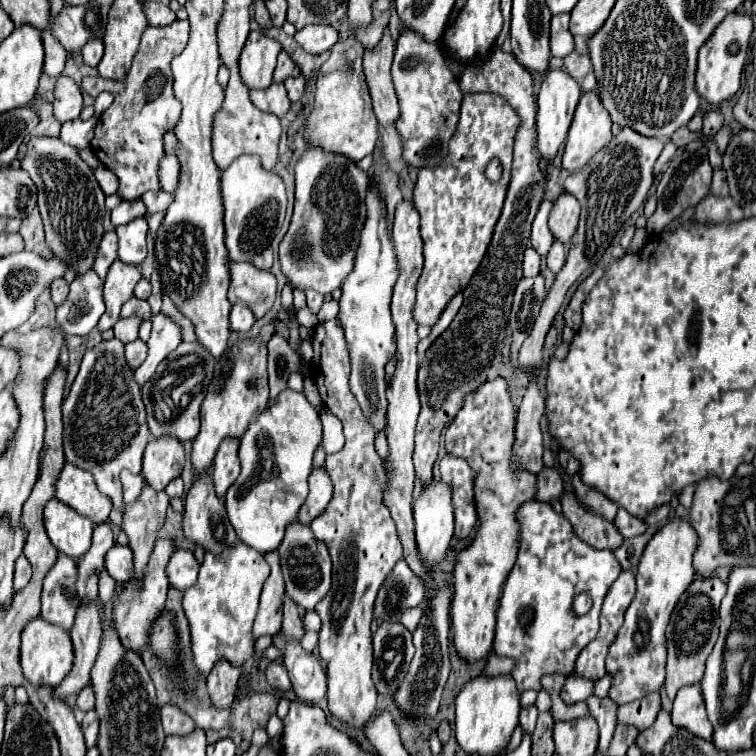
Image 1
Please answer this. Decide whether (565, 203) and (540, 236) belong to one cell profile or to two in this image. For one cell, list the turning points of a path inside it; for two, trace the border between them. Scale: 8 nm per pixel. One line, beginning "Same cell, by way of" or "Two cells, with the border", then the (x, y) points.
Two cells, with the border (552, 201), (552, 211), (550, 212), (547, 223), (550, 227), (550, 230), (552, 231), (552, 234), (554, 235), (555, 240)

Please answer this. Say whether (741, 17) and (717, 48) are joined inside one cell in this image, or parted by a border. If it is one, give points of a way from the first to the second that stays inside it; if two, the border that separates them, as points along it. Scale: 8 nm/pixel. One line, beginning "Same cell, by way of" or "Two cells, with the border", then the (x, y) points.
Same cell, by way of (729, 33)

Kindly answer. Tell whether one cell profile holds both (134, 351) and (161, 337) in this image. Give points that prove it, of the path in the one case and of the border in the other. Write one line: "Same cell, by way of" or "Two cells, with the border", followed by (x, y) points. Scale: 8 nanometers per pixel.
Two cells, with the border (133, 371), (136, 370), (136, 368), (139, 368), (144, 363), (144, 360), (147, 358), (147, 342)

